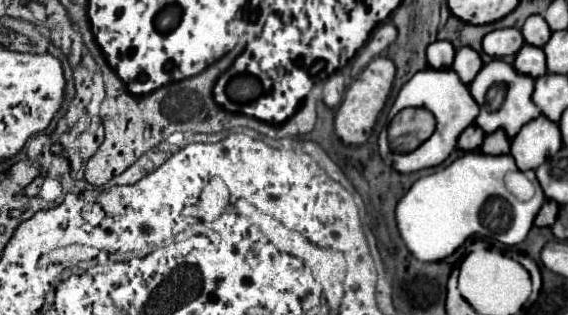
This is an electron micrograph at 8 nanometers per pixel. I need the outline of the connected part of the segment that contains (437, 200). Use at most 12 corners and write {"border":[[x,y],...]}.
{"border":[[472,151],[396,205],[420,261],[472,235],[524,241],[544,203],[504,185],[510,155]]}

